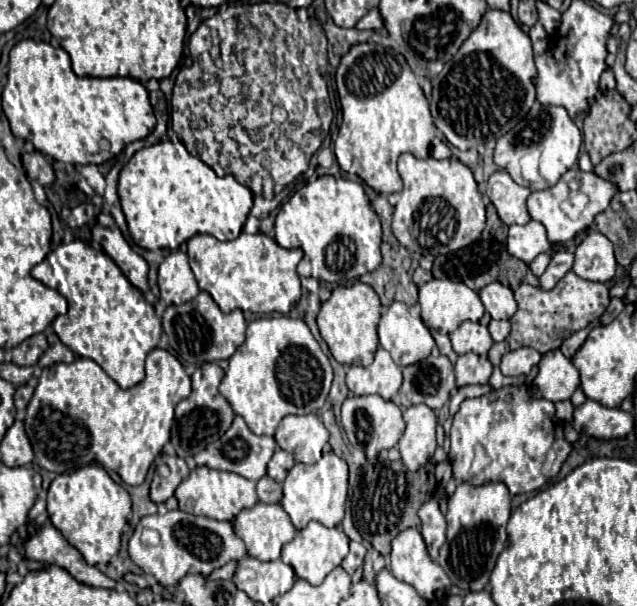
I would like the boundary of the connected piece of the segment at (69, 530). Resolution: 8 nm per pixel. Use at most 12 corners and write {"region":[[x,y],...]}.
{"region":[[102,466],[48,488],[54,528],[90,566],[120,550],[130,494]]}

